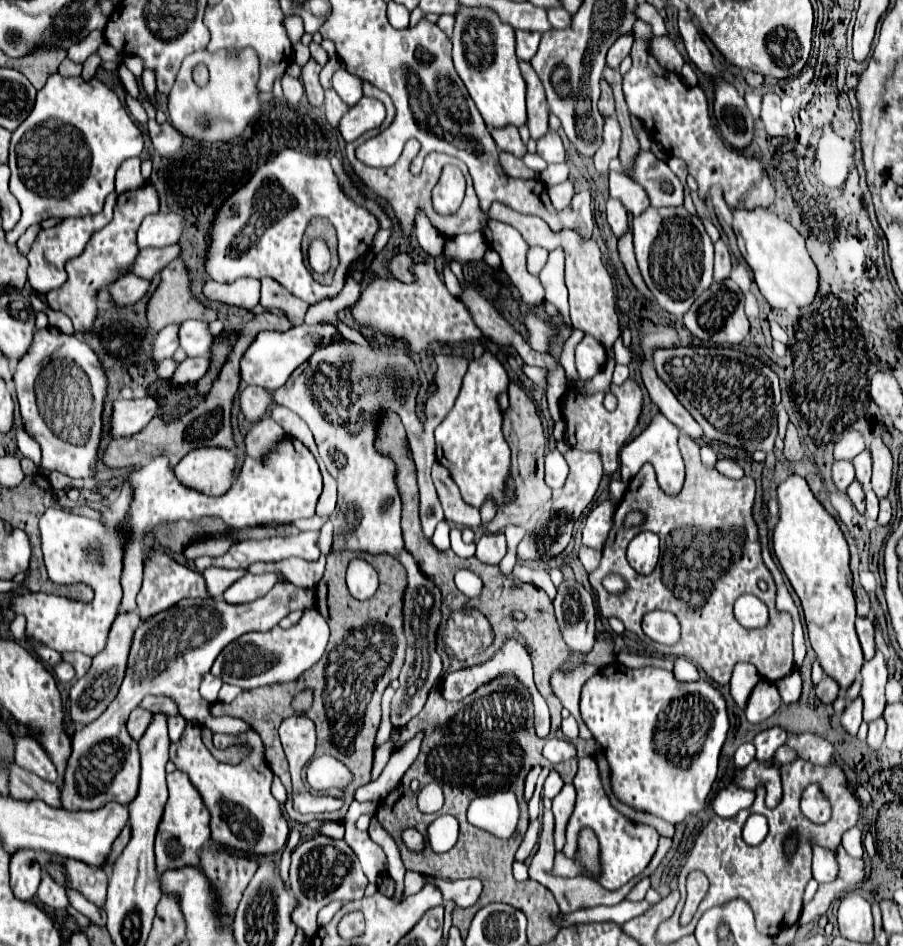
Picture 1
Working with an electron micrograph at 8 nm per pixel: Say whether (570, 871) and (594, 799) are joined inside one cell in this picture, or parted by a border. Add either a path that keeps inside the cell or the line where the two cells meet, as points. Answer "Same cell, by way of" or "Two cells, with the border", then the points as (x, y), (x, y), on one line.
Two cells, with the border (566, 858), (575, 858), (577, 850), (578, 832), (580, 832), (580, 830), (583, 827), (590, 827), (596, 833), (600, 845), (601, 873), (597, 880)

